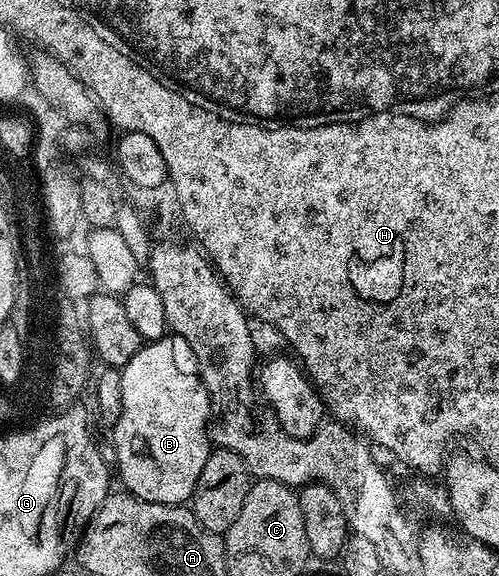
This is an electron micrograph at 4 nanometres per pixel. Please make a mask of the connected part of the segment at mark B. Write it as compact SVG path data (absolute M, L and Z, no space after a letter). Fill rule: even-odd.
M167 334L158 340L143 343L142 349L121 369L124 402L120 418L112 425L114 456L122 475L125 491L142 500L157 504L185 505L193 497L200 470L208 462L212 440L208 435L210 395L198 375L198 355L184 342L184 338Z

